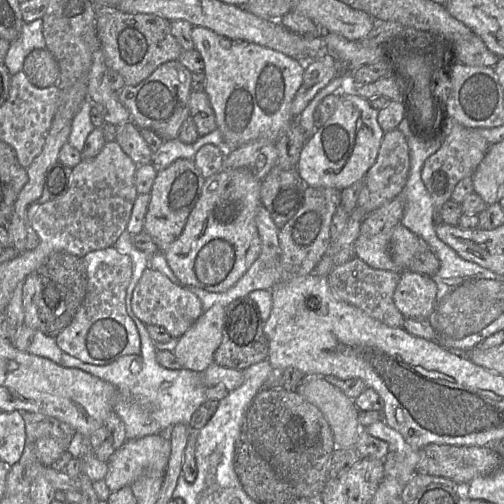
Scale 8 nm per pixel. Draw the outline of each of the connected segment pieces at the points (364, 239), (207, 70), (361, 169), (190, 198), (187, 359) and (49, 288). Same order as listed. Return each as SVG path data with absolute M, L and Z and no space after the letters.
M391 232L372 236L360 235L352 248L355 256L370 267L401 273L403 270L394 263L390 255L390 240Z
M193 26L191 36L204 61L204 91L226 148L232 150L256 140L276 142L295 119L291 105L303 83L305 64L255 43L225 38L205 27Z
M342 94L333 115L316 129L301 151L297 171L303 182L310 187L334 188L341 192L362 180L375 163L385 133L378 123L378 113L367 99L354 94Z
M179 158L168 167L158 170L150 193L143 231L151 236L159 252L165 250L181 234L194 208L205 178L191 159Z
M215 304L178 338L174 355L182 368L202 372L212 363L221 343L225 306Z
M55 252L42 264L36 273L40 280L38 301L39 330L56 338L73 320L87 290L87 272L83 257L67 252Z

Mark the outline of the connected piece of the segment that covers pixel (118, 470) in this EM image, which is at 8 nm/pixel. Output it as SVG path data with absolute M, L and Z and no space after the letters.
M153 434L126 440L107 462L104 481L111 492L136 481L146 471L166 470L171 453L167 434Z

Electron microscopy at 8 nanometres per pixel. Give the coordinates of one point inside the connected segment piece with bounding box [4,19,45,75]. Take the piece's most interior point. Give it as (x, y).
(31, 37)

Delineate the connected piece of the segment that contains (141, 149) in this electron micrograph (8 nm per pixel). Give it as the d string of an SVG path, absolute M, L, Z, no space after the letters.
M132 121L116 126L116 142L138 166L152 163L153 152Z

